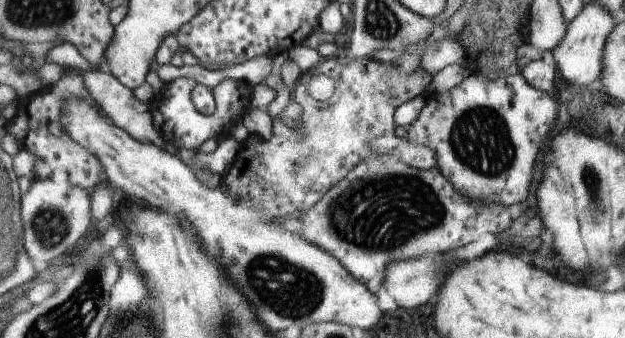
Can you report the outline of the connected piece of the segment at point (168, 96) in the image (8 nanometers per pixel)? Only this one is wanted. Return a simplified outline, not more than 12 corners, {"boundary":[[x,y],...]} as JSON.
{"boundary":[[193,78],[165,83],[150,102],[169,143],[197,150],[230,135],[247,112],[250,86],[214,88],[217,114],[196,109]]}

